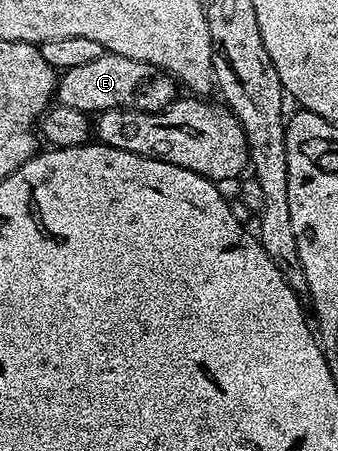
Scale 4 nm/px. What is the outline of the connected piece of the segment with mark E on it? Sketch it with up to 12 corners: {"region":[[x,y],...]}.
{"region":[[105,53],[63,72],[61,107],[158,112],[177,98],[167,71]]}

